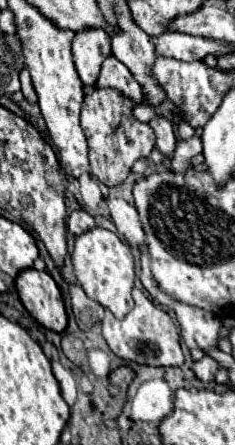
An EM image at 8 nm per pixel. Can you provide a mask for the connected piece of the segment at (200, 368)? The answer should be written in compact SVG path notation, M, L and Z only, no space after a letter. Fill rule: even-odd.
M203 356L201 360L197 360L193 364L193 370L195 370L195 374L197 374L197 378L201 382L213 382L215 372L217 372L217 366L219 366L217 360L213 360L211 356Z

